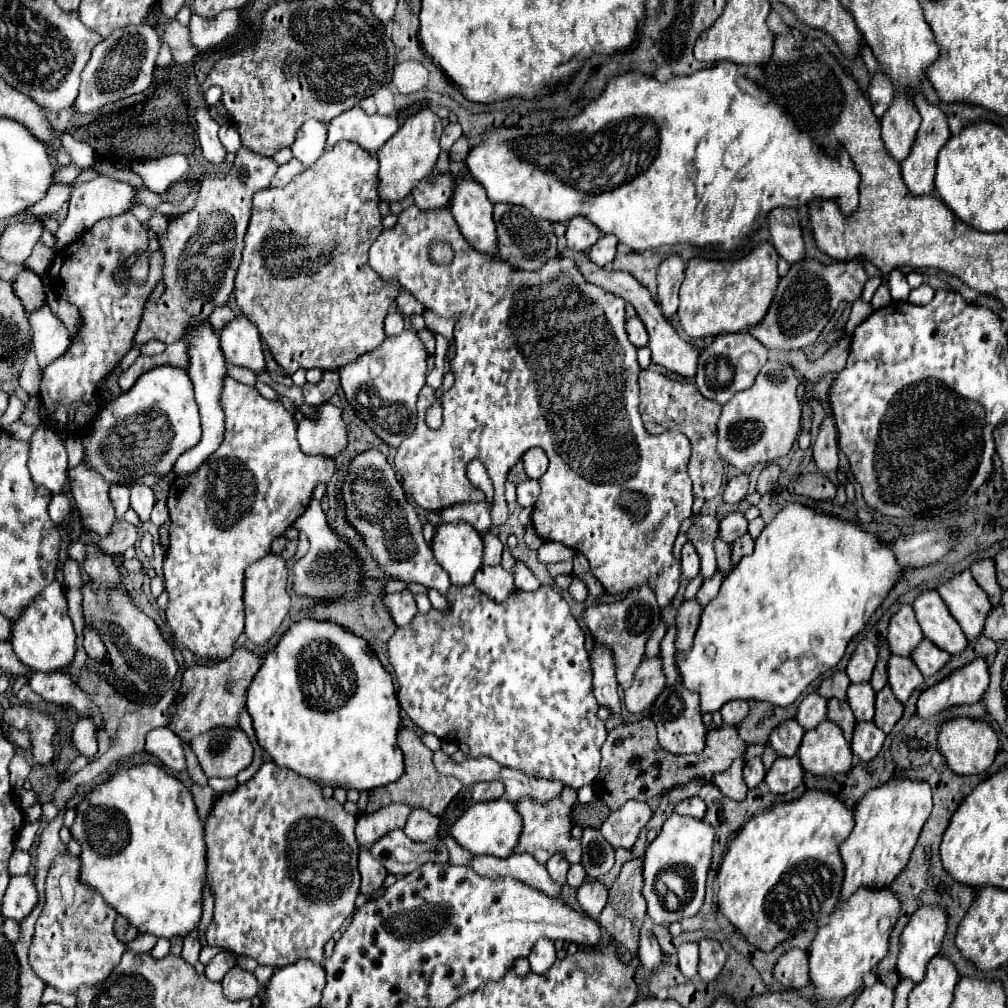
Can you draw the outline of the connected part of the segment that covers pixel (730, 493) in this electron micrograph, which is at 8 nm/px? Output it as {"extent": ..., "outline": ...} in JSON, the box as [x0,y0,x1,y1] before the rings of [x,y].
{"extent":[723,474,749,504],"outline":[[[739,474],[739,476],[731,478],[723,490],[723,502],[725,504],[739,504],[747,494],[747,486],[749,486],[747,474]]]}

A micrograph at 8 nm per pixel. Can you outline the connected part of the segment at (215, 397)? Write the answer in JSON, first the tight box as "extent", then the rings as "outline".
{"extent":[173,324,227,476],"outline":[[[203,324],[201,328],[193,328],[185,340],[189,340],[189,376],[195,386],[195,398],[199,404],[199,414],[201,414],[201,424],[203,424],[203,436],[201,442],[185,452],[181,458],[177,458],[177,464],[173,472],[177,476],[191,476],[199,470],[199,466],[221,446],[223,434],[225,434],[225,414],[221,408],[221,392],[223,392],[223,382],[227,378],[227,360],[223,350],[219,348],[219,336],[215,336],[213,328],[209,324]]]}

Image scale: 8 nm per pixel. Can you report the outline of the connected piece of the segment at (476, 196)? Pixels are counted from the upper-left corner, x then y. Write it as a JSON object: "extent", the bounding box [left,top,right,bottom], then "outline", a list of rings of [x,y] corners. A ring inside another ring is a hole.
{"extent":[449,176,499,258],"outline":[[[463,176],[455,186],[449,210],[471,248],[491,258],[499,258],[493,202],[487,198],[481,184],[477,184],[471,176]]]}

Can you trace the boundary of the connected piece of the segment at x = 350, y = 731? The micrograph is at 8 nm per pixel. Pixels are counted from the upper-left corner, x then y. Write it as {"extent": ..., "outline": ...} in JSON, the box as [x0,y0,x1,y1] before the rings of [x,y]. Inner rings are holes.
{"extent":[247,620,405,792],"outline":[[[299,620],[283,634],[283,638],[277,642],[277,646],[267,652],[261,666],[263,668],[257,672],[257,676],[253,678],[253,682],[247,690],[247,712],[253,718],[253,728],[257,732],[259,744],[265,748],[265,752],[271,756],[271,760],[275,760],[275,764],[291,768],[293,772],[309,778],[311,782],[319,784],[321,788],[323,786],[339,786],[345,790],[359,790],[359,792],[391,784],[403,776],[403,772],[405,772],[403,752],[397,744],[397,732],[401,728],[401,714],[399,714],[401,706],[397,700],[395,684],[393,684],[391,674],[381,666],[379,658],[375,656],[375,652],[369,648],[369,644],[365,640],[361,640],[353,632],[347,632],[339,624],[329,624],[329,622],[321,622],[321,620]]]}

